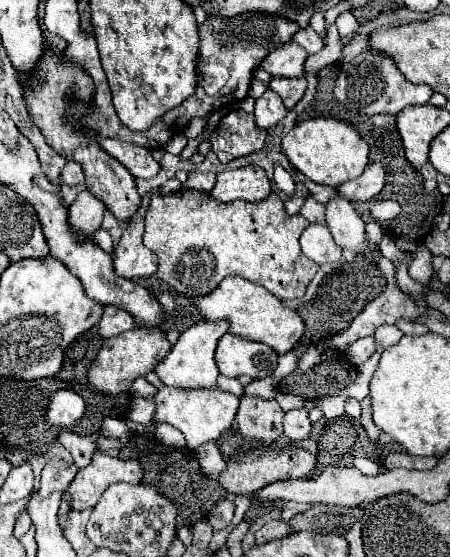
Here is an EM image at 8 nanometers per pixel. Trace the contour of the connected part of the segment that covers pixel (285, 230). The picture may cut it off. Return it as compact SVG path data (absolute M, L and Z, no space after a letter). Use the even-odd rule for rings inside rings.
M182 188L172 194L152 196L150 208L146 212L146 232L144 244L156 252L158 256L158 278L162 278L170 288L174 288L180 296L206 296L210 294L226 276L242 276L252 280L254 284L264 286L276 298L294 300L302 298L306 286L312 282L318 272L318 264L302 254L298 238L308 228L308 220L300 214L288 216L284 210L284 202L272 192L262 202L218 202L208 192L196 192Z

